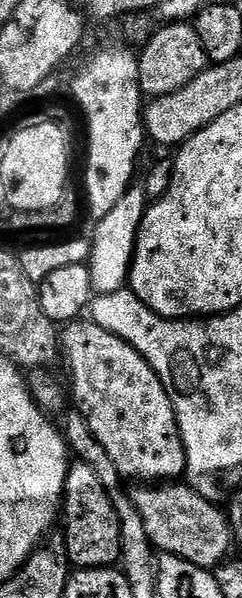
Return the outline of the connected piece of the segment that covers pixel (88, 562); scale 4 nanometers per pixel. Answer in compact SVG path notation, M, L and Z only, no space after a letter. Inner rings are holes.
M76 462L69 467L64 487L62 524L63 520L62 539L68 550L68 563L73 569L111 568L121 559L118 514L114 514L110 494L106 494L102 481L95 476L94 470L90 470L90 466Z

